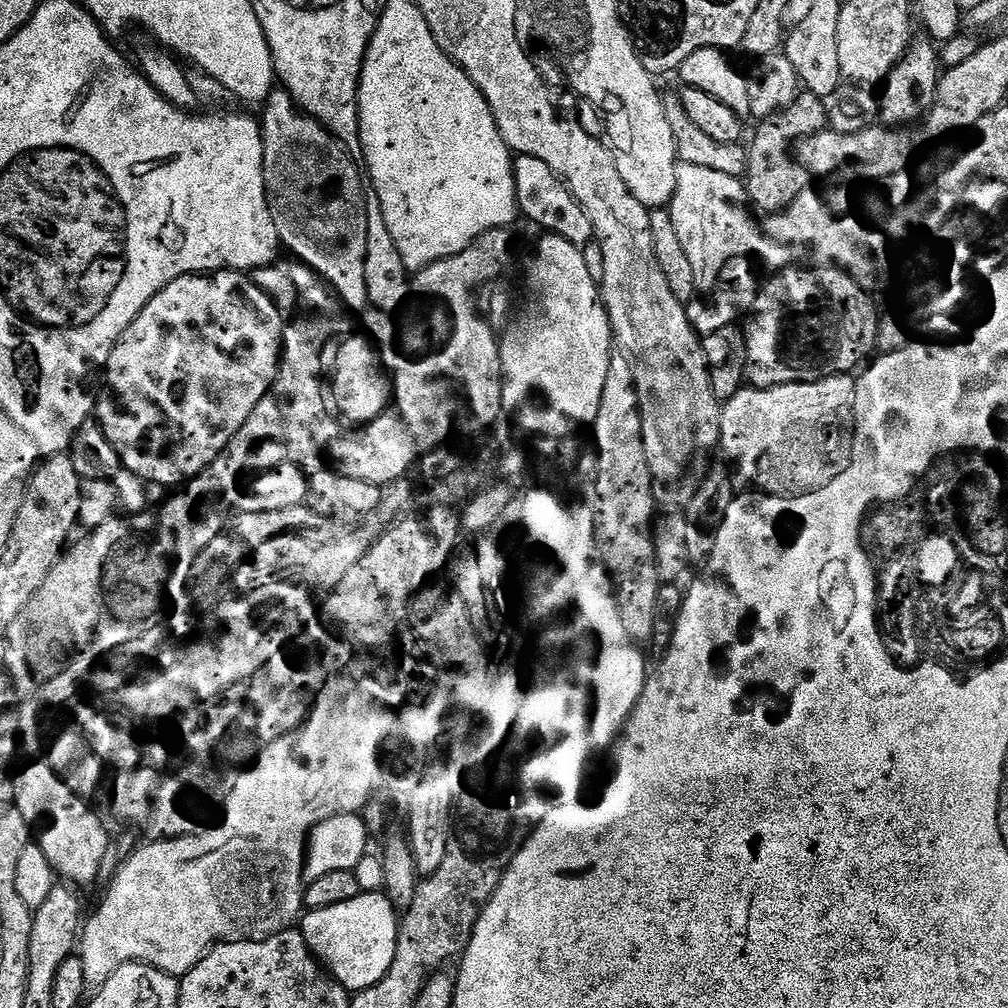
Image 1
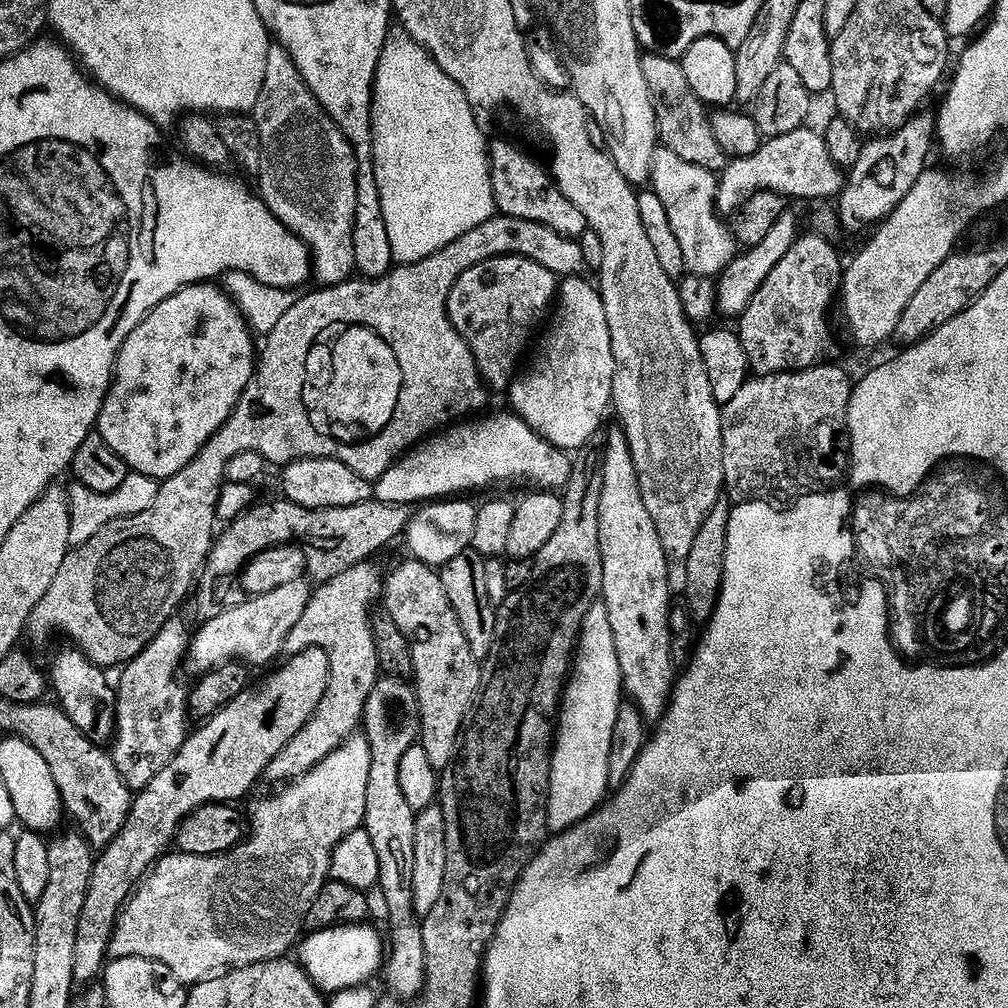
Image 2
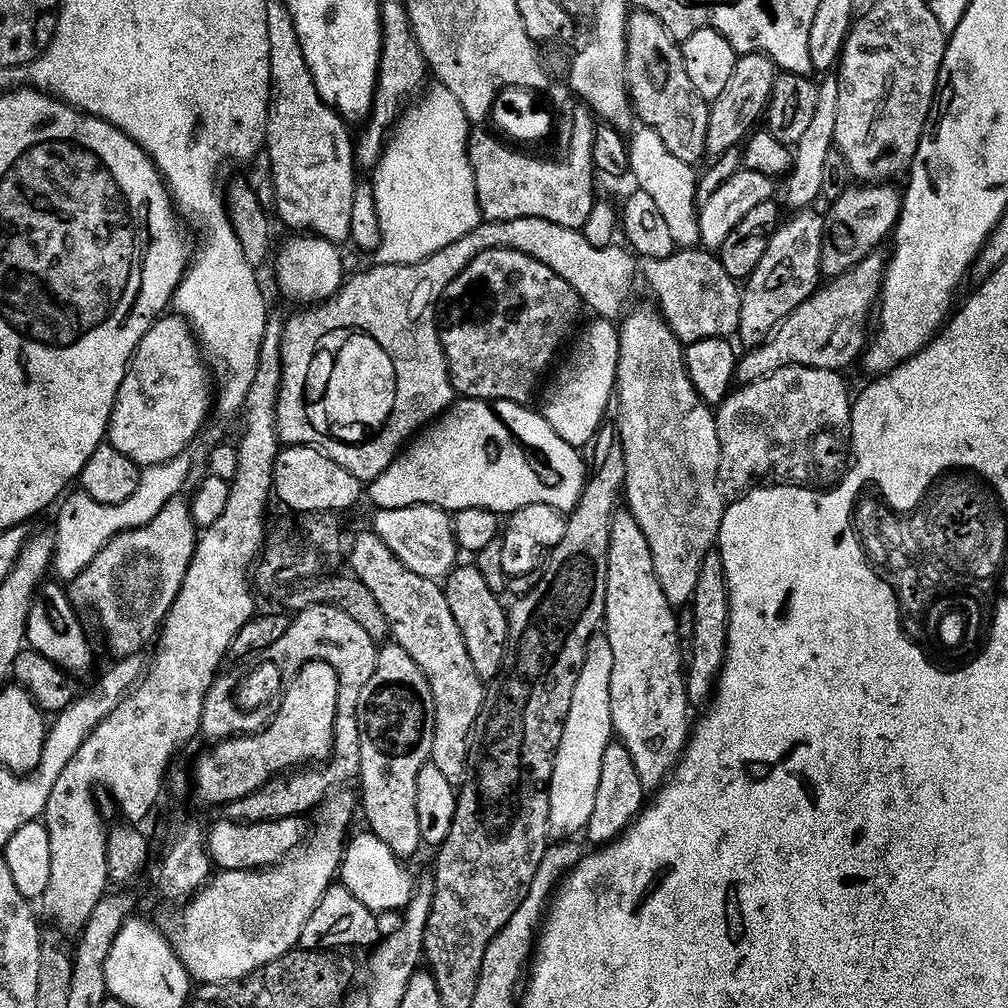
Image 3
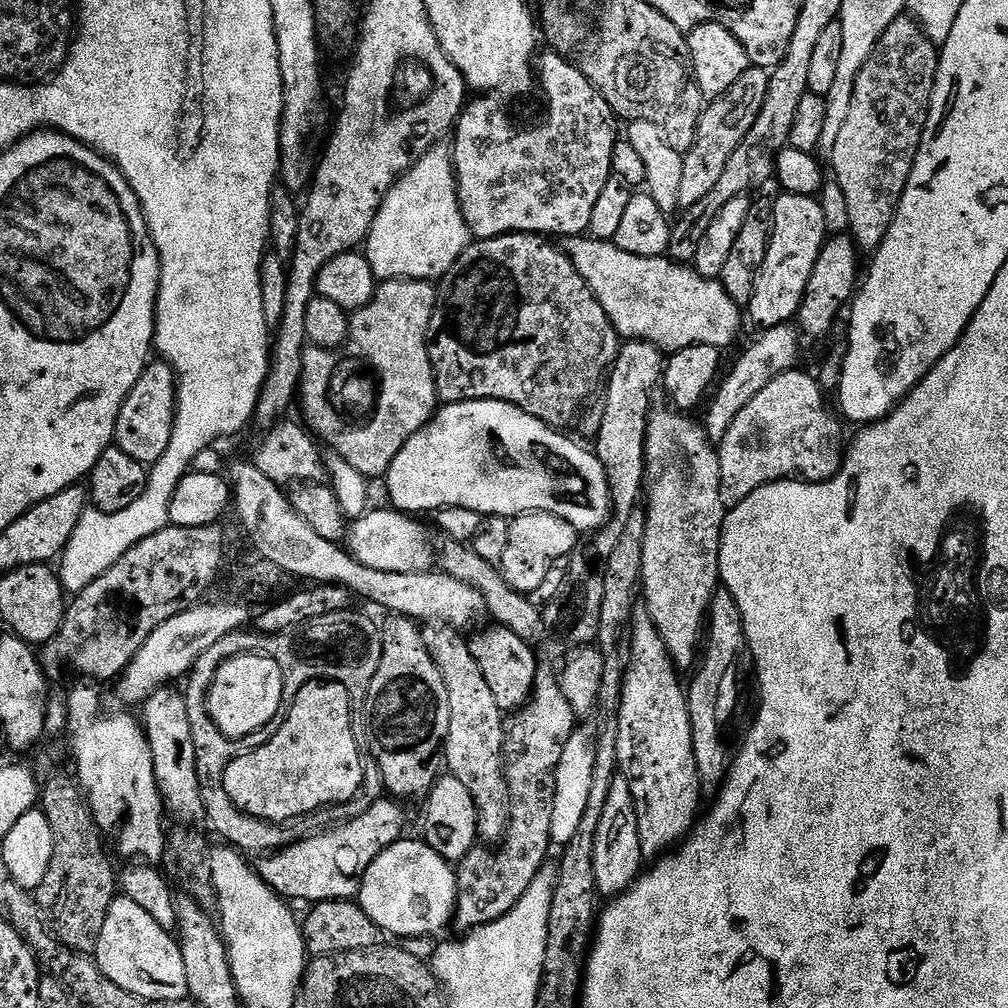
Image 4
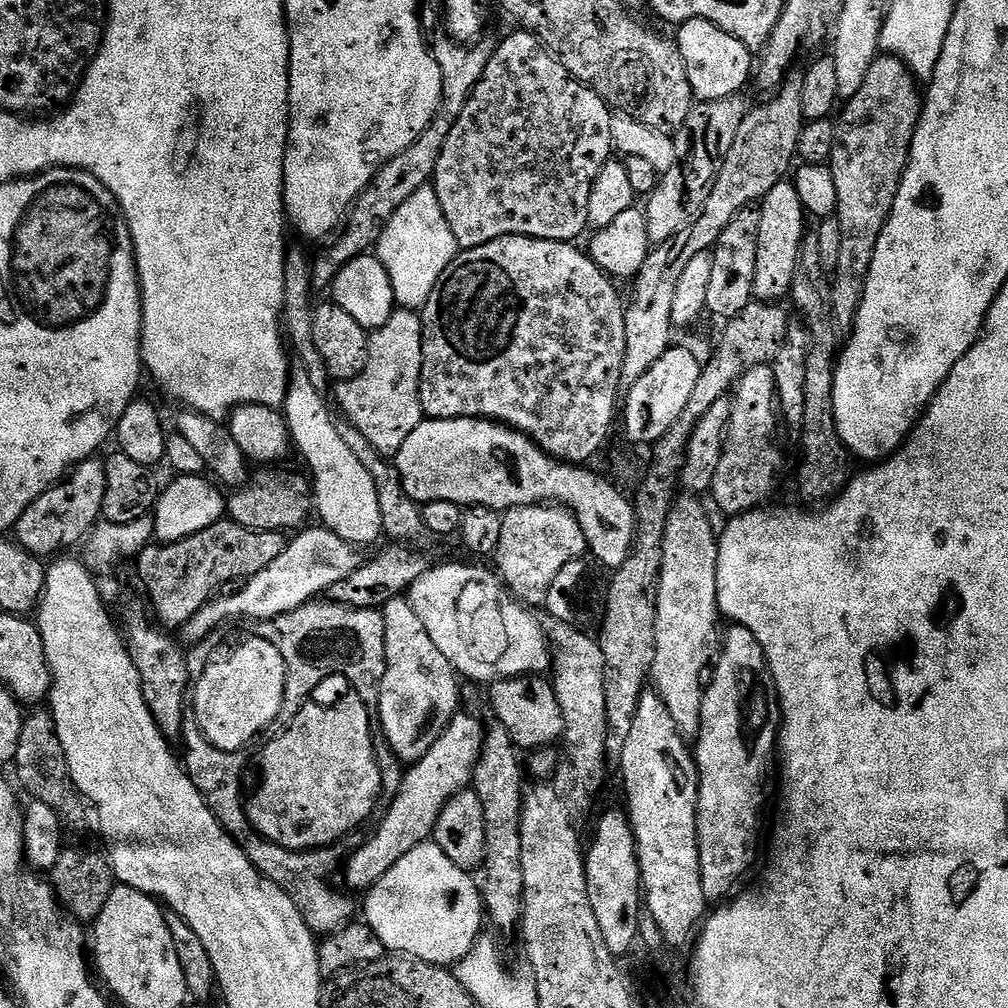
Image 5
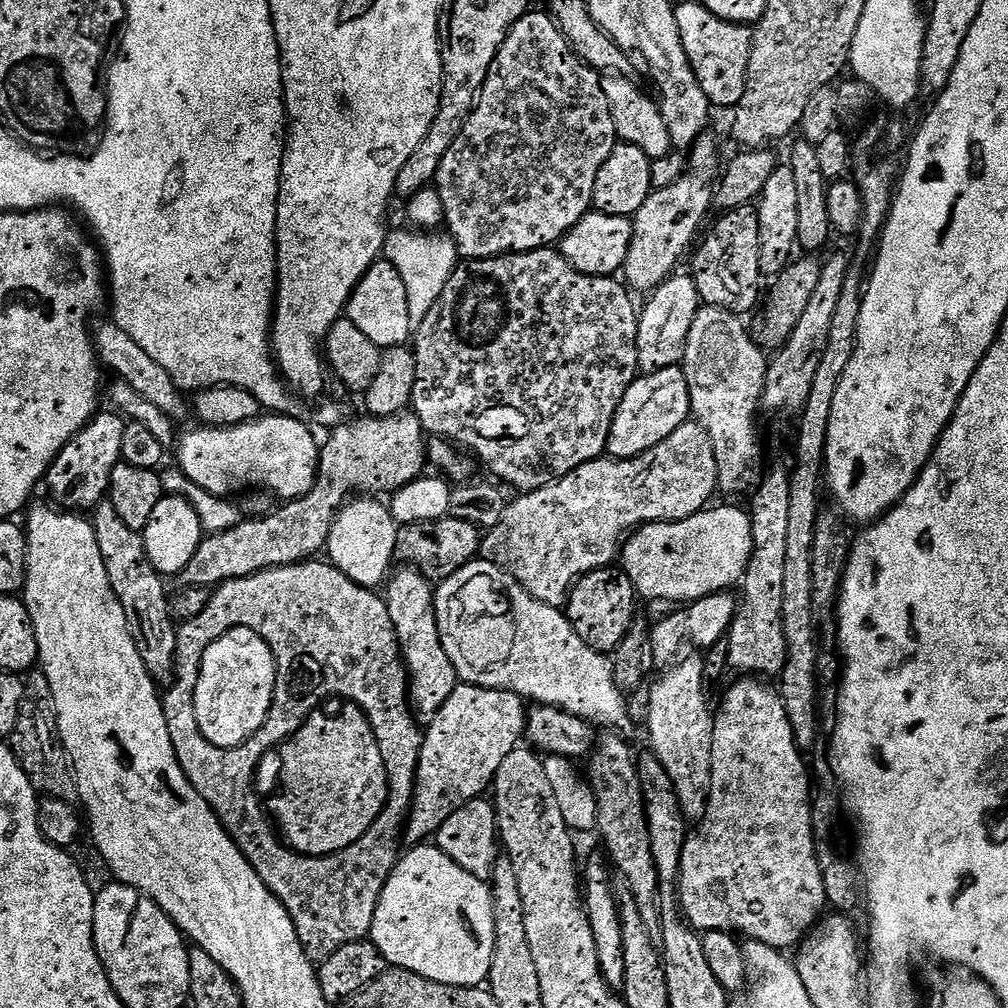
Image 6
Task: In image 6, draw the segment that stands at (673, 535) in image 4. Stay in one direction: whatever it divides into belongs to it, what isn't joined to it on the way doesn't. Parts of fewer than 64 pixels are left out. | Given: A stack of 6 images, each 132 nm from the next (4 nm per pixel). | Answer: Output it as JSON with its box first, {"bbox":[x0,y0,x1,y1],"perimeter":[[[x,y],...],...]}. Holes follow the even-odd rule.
{"bbox":[648,656,714,822],"perimeter":[[[696,656],[679,660],[648,696],[648,736],[652,739],[651,751],[662,762],[666,774],[670,774],[672,789],[678,794],[685,817],[699,822],[704,817],[712,785],[714,708],[708,705],[708,696],[704,693],[703,662]]]}

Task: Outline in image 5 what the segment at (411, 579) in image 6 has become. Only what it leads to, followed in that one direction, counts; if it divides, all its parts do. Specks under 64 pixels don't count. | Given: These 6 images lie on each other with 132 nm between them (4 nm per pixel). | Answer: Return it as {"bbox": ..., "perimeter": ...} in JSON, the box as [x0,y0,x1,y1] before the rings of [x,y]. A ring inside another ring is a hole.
{"bbox":[374,598,460,766],"perimeter":[[[397,598],[386,602],[383,606],[384,625],[386,626],[386,674],[380,687],[380,701],[374,705],[378,717],[378,728],[384,731],[384,740],[388,743],[387,751],[398,757],[405,765],[411,766],[426,754],[440,736],[440,732],[448,721],[456,715],[460,700],[460,688],[456,685],[458,673],[446,662],[442,650],[434,646],[430,634],[426,634],[426,626],[414,614],[414,606],[406,598]]]}

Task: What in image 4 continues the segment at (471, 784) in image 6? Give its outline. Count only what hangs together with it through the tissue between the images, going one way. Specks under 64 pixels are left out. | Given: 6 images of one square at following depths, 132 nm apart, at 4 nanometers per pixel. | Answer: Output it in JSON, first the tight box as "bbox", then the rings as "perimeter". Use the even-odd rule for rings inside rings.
{"bbox":[258,798,405,905],"perimeter":[[[381,798],[358,818],[297,840],[279,852],[261,855],[258,863],[260,876],[289,902],[308,900],[307,903],[313,905],[331,900],[356,900],[366,870],[370,870],[374,858],[405,835],[403,807],[405,805],[395,799]]]}

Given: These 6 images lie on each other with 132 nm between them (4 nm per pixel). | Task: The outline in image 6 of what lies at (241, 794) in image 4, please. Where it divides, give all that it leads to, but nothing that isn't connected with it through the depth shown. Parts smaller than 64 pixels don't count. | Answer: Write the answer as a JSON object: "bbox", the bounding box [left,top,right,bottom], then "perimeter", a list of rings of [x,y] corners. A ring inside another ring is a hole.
{"bbox":[266,702,388,856],"perimeter":[[[351,702],[339,706],[340,712],[313,712],[308,721],[278,749],[280,792],[273,794],[266,808],[284,843],[303,856],[329,856],[346,850],[346,846],[354,846],[354,842],[374,826],[388,801],[388,775],[382,762],[382,750],[378,750],[378,738],[374,738],[366,714]]]}

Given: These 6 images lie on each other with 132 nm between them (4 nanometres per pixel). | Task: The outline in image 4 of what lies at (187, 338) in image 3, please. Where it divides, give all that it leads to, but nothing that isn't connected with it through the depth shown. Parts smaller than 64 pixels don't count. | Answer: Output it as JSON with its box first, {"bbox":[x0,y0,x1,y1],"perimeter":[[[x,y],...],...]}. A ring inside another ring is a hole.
{"bbox":[115,362,176,466],"perimeter":[[[149,362],[143,374],[134,382],[134,390],[126,398],[116,423],[115,447],[120,448],[134,462],[151,466],[162,458],[166,446],[170,446],[170,434],[174,430],[176,417],[176,376],[170,365],[163,362]]]}

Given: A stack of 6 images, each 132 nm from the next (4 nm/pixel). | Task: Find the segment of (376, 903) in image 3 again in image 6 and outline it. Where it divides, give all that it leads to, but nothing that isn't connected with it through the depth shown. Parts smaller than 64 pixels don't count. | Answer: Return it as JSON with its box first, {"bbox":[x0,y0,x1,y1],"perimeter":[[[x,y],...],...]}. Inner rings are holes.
{"bbox":[370,842,494,988],"perimeter":[[[425,842],[409,847],[407,851],[401,855],[400,859],[397,860],[396,868],[390,874],[390,878],[382,890],[380,901],[374,910],[374,922],[372,923],[370,939],[372,943],[378,946],[378,950],[383,954],[385,961],[387,961],[389,965],[398,968],[411,968],[413,970],[423,966],[422,971],[425,976],[429,976],[434,982],[442,982],[450,986],[475,988],[483,985],[490,974],[490,958],[494,954],[494,908],[492,906],[492,889],[485,881],[474,878],[474,874],[462,870],[462,866],[458,866],[458,862],[451,860],[441,848],[436,847],[435,843]]]}

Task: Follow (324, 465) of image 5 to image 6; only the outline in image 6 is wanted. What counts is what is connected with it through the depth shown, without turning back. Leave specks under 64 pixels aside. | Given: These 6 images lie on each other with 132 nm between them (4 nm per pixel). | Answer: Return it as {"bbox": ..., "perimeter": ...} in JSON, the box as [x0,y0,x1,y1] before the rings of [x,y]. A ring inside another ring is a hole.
{"bbox":[327,498,397,589],"perimeter":[[[352,498],[336,513],[330,530],[327,559],[342,574],[363,588],[379,589],[389,579],[396,554],[397,522],[387,503],[379,504],[376,498]]]}

